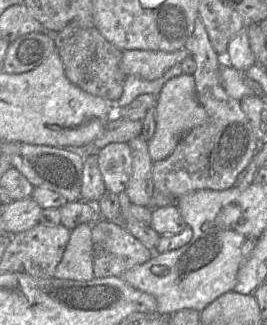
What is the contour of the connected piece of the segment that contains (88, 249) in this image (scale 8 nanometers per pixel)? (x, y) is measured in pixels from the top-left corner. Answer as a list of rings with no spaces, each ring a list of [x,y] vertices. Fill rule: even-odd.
[[[81,224],[71,231],[69,241],[53,277],[74,281],[89,281],[95,278],[92,224]]]

